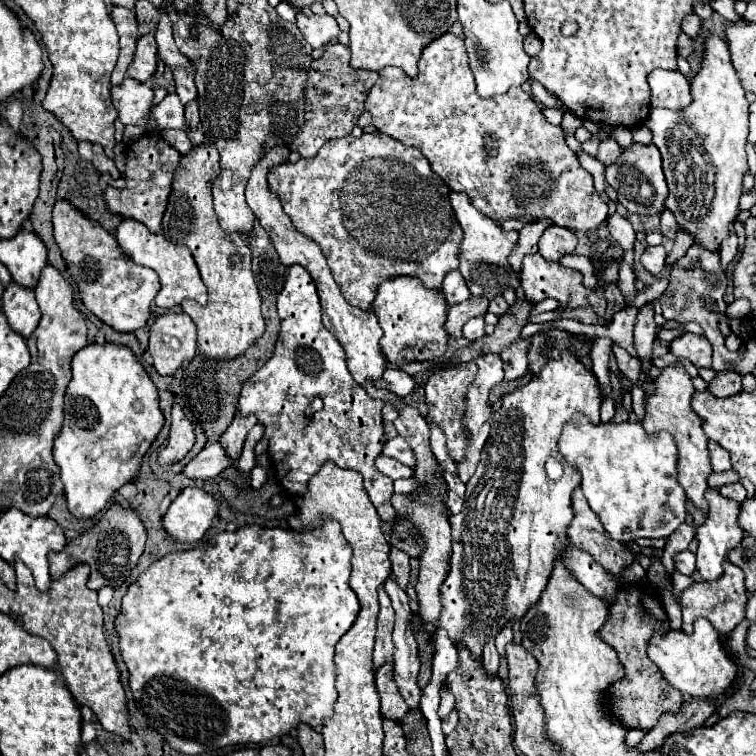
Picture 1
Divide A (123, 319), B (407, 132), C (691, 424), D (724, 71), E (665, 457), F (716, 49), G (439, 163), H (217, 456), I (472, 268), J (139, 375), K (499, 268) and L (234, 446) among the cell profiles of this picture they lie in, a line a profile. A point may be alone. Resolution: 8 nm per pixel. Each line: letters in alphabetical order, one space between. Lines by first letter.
A
B G
C
D F
E
H
I K
J
L

